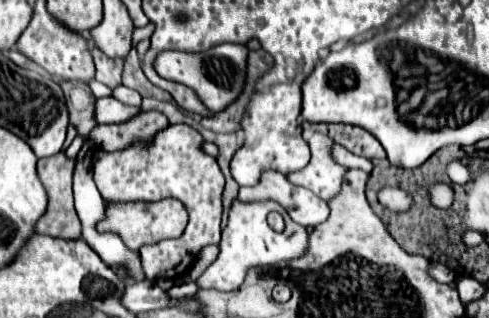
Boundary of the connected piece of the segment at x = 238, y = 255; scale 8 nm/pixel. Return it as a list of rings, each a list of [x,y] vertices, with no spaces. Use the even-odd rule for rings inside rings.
[[[235,200],[231,210],[229,210],[229,224],[221,234],[221,242],[219,242],[219,256],[217,260],[197,278],[199,288],[215,288],[215,290],[237,290],[247,272],[251,268],[261,268],[261,266],[273,266],[277,262],[287,262],[287,260],[295,260],[305,256],[307,248],[309,248],[309,232],[295,224],[285,208],[279,208],[281,204],[277,204],[275,200],[265,200],[265,202],[239,202]],[[271,212],[279,212],[285,218],[285,230],[276,232],[271,230],[267,223],[266,217]],[[261,222],[261,224],[259,224]],[[225,232],[227,232],[227,240],[225,240]]]

